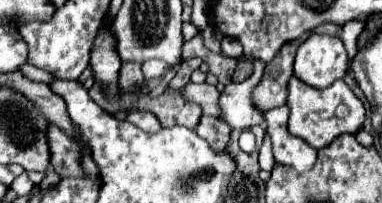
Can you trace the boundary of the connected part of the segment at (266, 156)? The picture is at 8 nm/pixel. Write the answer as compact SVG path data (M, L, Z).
M266 135L264 143L262 143L262 147L260 147L260 167L262 167L264 171L272 171L274 165L276 165L276 161L274 161L274 157L272 157L270 139L268 139L268 135Z

